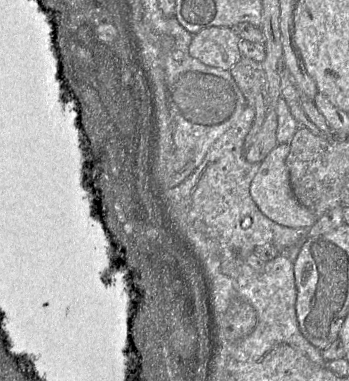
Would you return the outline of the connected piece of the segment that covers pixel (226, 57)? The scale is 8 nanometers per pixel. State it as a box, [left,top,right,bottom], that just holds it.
[189,26,242,70]

